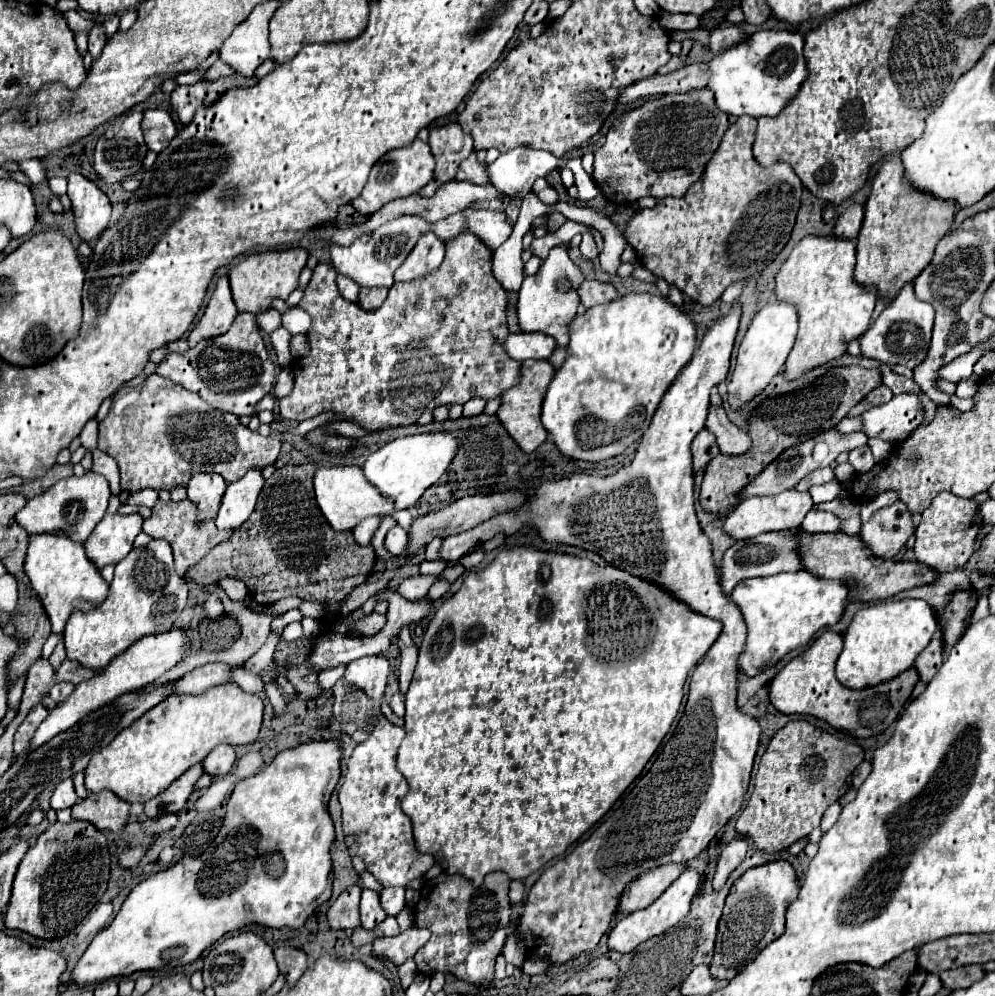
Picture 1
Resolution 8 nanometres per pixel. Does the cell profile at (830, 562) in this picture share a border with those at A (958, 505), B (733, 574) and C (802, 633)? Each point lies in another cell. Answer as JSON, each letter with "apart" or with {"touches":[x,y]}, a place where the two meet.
{"A":{"touches":[928,565]},"B":{"touches":[799,549]},"C":{"touches":[830,579]}}

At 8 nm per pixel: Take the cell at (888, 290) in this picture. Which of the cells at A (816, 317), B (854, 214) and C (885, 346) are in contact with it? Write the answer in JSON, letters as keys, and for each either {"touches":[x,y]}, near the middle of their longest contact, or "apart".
{"A":{"touches":[854,278]},"B":{"touches":[861,223]},"C":{"touches":[899,291]}}

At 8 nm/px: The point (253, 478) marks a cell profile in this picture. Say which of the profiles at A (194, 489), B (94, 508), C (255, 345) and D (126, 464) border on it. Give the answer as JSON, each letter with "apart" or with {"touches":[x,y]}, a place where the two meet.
{"A":{"touches":[220,502]},"B":"apart","C":"apart","D":{"touches":[244,475]}}

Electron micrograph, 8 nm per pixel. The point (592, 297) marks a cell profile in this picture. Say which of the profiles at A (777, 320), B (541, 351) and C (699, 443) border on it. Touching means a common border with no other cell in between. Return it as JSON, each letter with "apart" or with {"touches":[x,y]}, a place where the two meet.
{"A":"apart","B":"apart","C":"apart"}

